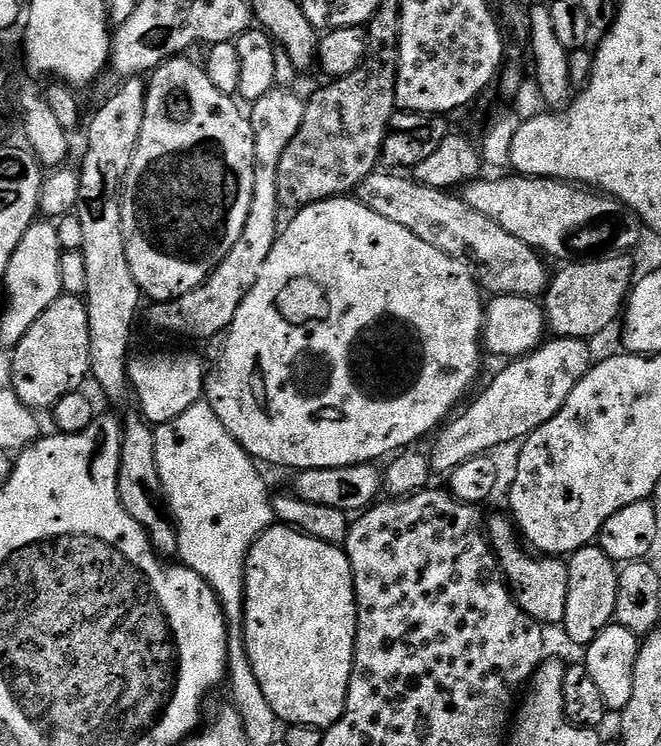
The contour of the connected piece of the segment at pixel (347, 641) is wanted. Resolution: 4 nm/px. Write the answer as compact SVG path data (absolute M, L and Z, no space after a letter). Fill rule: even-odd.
M273 523L271 528L264 531L252 544L250 554L246 558L244 567L244 645L246 654L250 658L250 666L254 666L254 678L258 678L258 686L262 686L262 694L266 694L266 702L278 714L278 718L285 725L305 724L311 728L327 730L337 724L342 718L348 687L352 677L352 663L356 649L356 591L352 581L352 563L348 561L348 553L343 547L327 544L318 538L308 536L296 528L289 528L286 524Z

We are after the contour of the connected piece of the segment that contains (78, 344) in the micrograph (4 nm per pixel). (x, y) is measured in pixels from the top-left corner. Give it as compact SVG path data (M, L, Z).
M65 296L50 302L30 330L26 338L11 349L13 372L11 390L31 410L52 410L56 403L71 392L80 392L84 379L89 379L90 366L90 314L83 296Z

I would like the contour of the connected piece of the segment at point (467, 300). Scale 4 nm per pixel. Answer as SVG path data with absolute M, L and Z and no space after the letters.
M334 196L330 200L299 209L293 216L296 217L289 224L287 221L277 235L270 250L270 258L266 258L262 274L258 274L258 282L254 282L242 306L238 306L238 314L234 314L234 322L227 331L226 354L211 369L206 380L206 403L214 410L214 414L218 414L222 426L230 430L234 439L257 462L265 460L268 464L291 470L341 468L380 462L383 456L391 457L420 442L427 432L439 429L453 415L452 407L475 382L480 372L486 307L485 301L480 301L482 289L473 269L463 259L422 242L418 234L410 234L406 226L398 226L398 222L390 222L390 218L374 214L374 210L362 206L358 199Z

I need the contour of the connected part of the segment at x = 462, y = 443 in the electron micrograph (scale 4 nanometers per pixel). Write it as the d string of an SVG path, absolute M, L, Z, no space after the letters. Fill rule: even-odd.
M552 338L535 352L505 364L508 365L485 386L484 393L461 416L453 415L439 429L440 437L430 448L433 473L450 473L470 458L491 453L491 448L515 445L538 430L538 426L550 422L550 418L562 410L566 398L570 398L570 390L574 390L588 373L589 345L583 340Z

